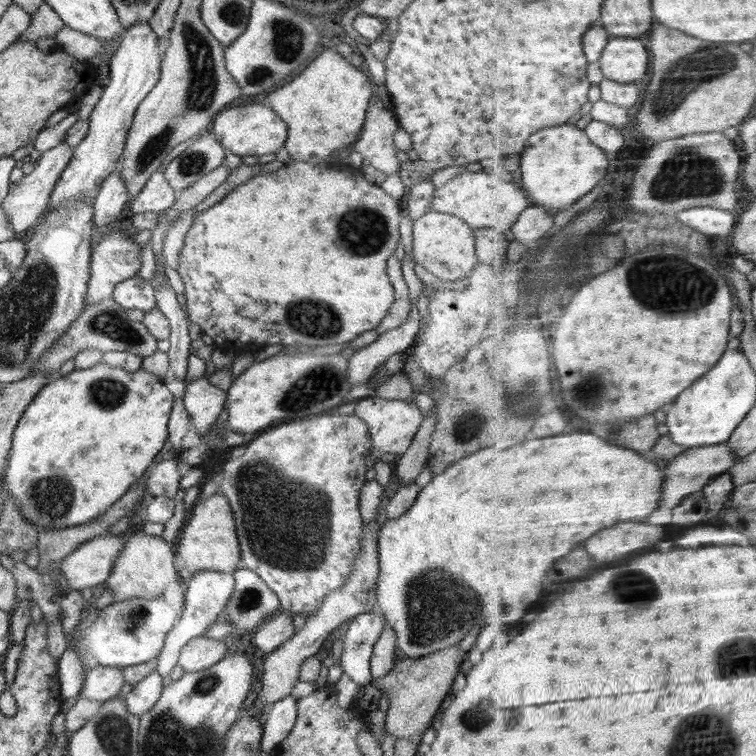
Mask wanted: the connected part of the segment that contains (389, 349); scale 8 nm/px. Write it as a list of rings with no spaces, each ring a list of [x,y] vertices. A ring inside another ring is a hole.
[[[412,308],[408,318],[398,328],[379,334],[378,340],[364,348],[359,348],[348,359],[348,382],[353,387],[370,383],[376,368],[384,365],[390,356],[406,352],[412,345],[414,336],[419,334],[422,318],[416,308]]]

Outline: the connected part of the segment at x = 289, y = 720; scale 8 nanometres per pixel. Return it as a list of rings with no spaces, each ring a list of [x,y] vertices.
[[[288,695],[272,705],[266,722],[262,724],[261,750],[263,755],[275,752],[288,736],[297,719],[298,699]]]

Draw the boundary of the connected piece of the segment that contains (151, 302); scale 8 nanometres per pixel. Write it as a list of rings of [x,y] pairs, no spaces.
[[[136,274],[132,278],[118,282],[111,295],[122,308],[138,308],[145,313],[155,309],[154,291],[150,280],[142,279]]]

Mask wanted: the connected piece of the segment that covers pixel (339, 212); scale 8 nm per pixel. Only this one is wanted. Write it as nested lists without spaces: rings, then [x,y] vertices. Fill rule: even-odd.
[[[291,160],[287,161],[285,165],[276,171],[256,175],[250,180],[247,180],[244,184],[238,185],[236,190],[232,190],[232,192],[230,192],[226,198],[223,198],[218,202],[218,204],[214,204],[214,206],[211,206],[202,212],[198,212],[186,234],[184,246],[179,256],[180,259],[177,271],[184,282],[184,295],[186,296],[186,308],[184,311],[187,314],[188,320],[190,323],[194,322],[194,324],[198,324],[201,328],[201,332],[208,334],[208,336],[210,336],[214,341],[215,346],[229,342],[240,342],[240,344],[286,344],[286,346],[292,346],[292,344],[306,344],[306,346],[312,346],[312,348],[306,348],[306,350],[312,351],[320,350],[325,346],[330,346],[330,344],[343,344],[354,341],[354,339],[356,339],[359,334],[362,334],[362,332],[374,330],[380,324],[380,321],[387,315],[387,312],[390,310],[390,307],[394,302],[395,290],[386,272],[386,260],[388,260],[390,256],[394,255],[394,250],[400,246],[399,224],[401,218],[398,201],[385,193],[380,186],[366,181],[363,171],[360,171],[358,174],[354,174],[354,172],[350,172],[350,168],[347,168],[346,170],[337,170],[336,168],[331,167],[324,168],[324,164],[320,163],[312,164],[310,162]]]

